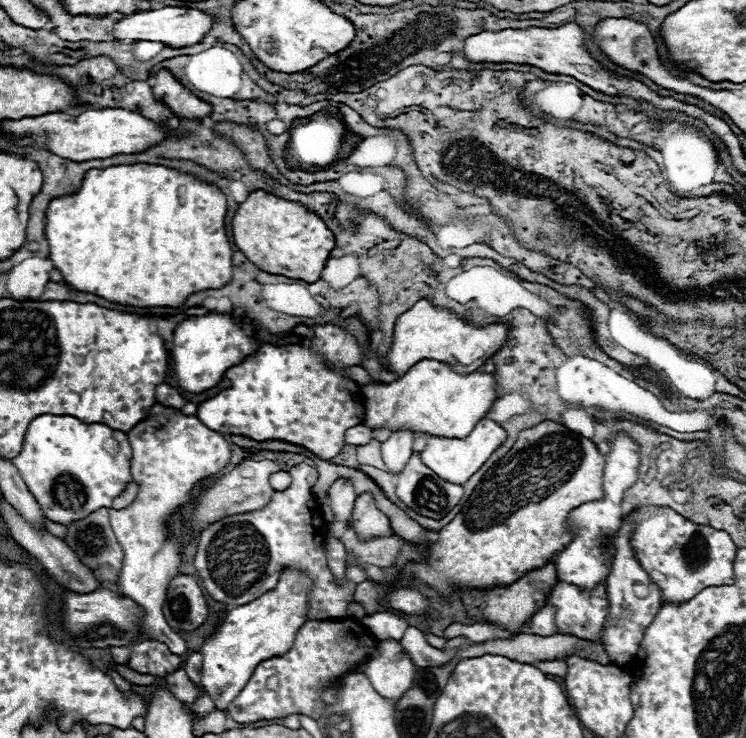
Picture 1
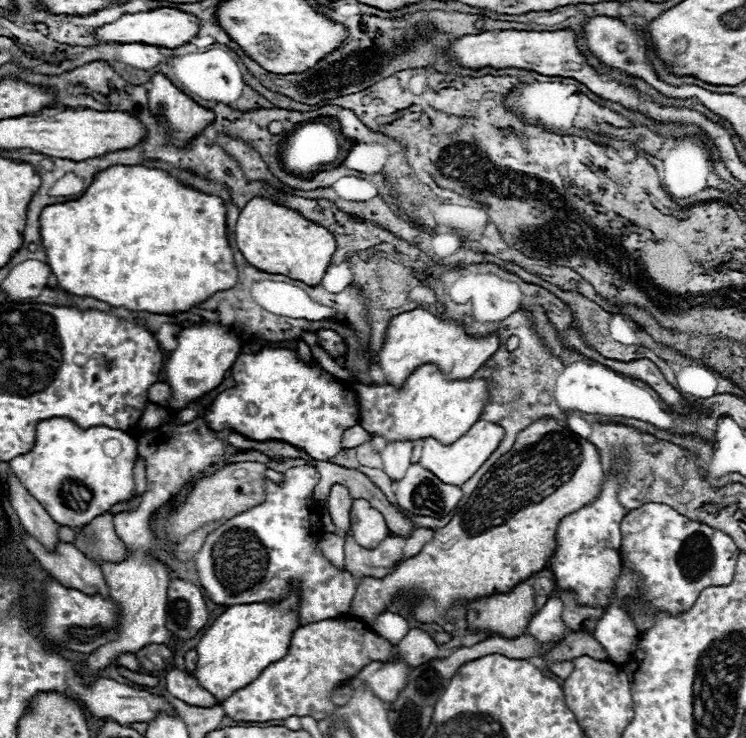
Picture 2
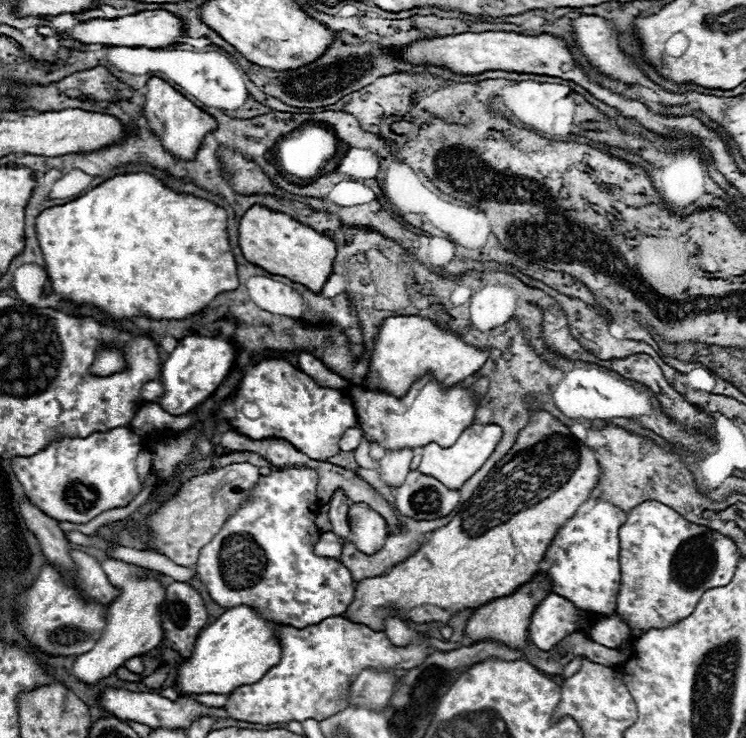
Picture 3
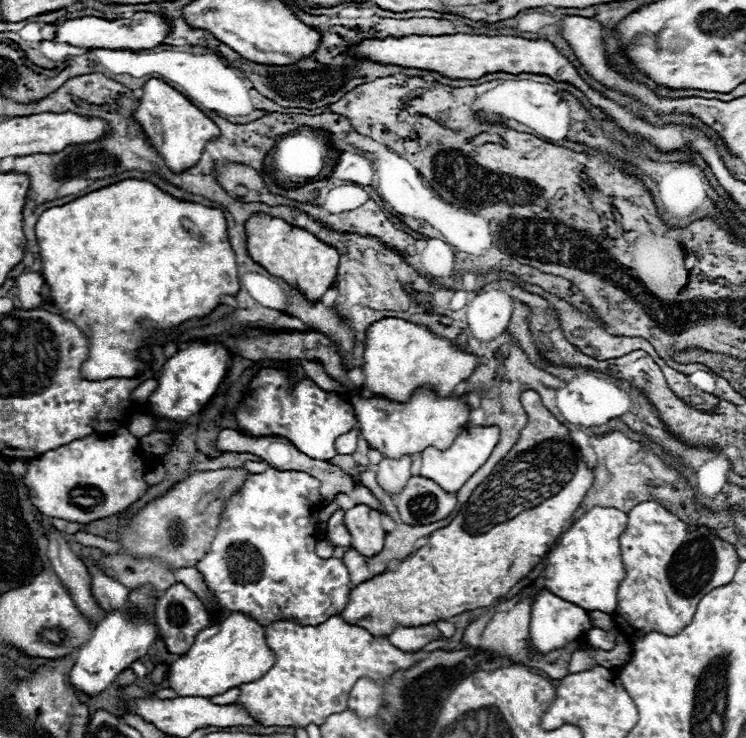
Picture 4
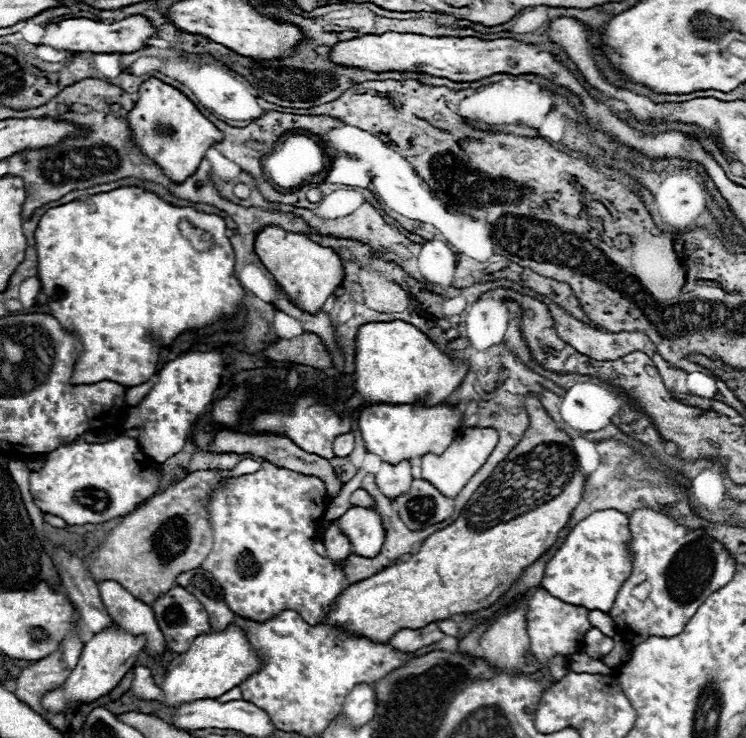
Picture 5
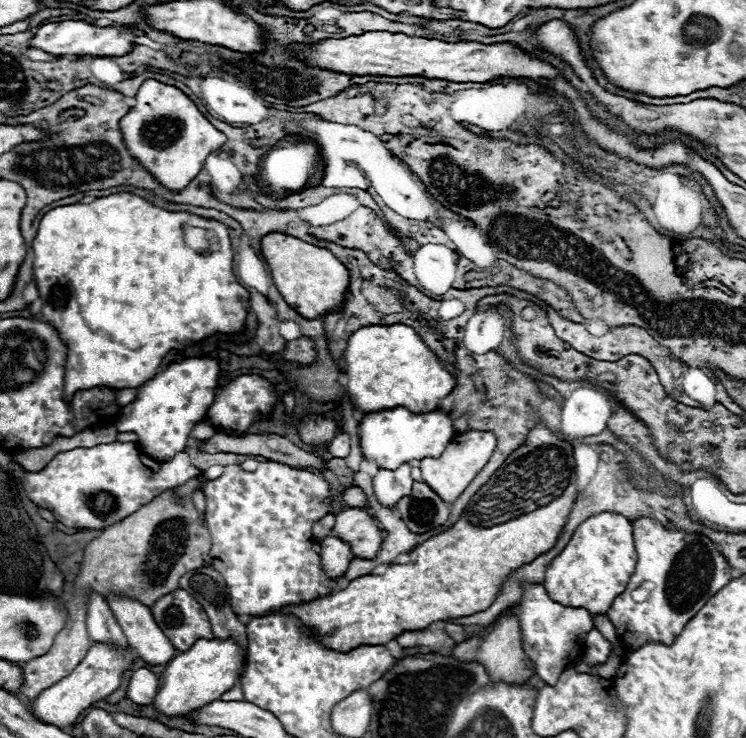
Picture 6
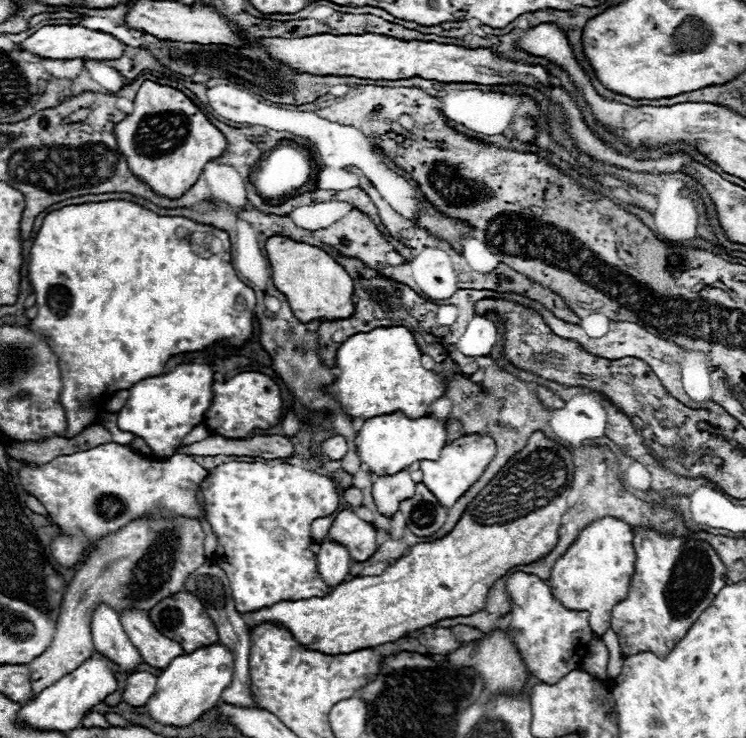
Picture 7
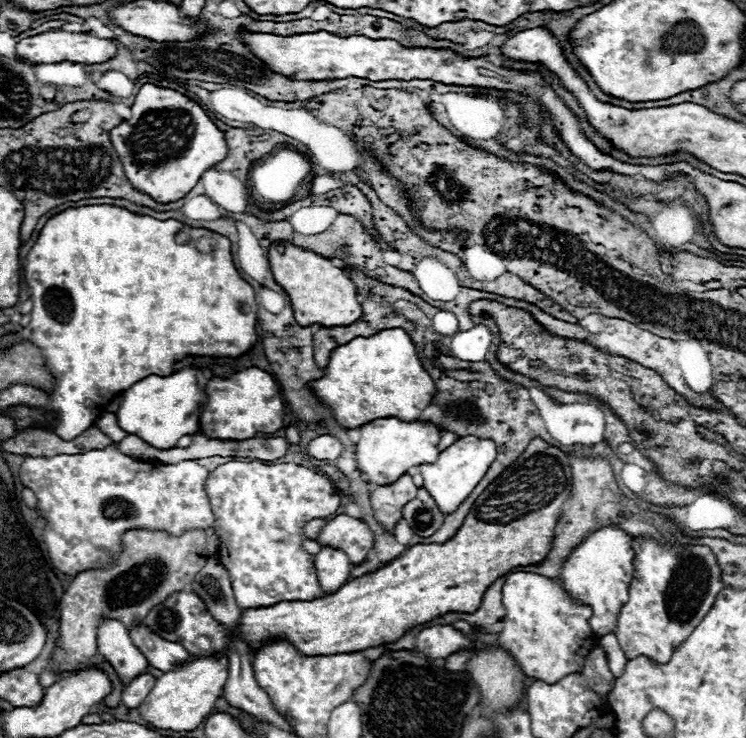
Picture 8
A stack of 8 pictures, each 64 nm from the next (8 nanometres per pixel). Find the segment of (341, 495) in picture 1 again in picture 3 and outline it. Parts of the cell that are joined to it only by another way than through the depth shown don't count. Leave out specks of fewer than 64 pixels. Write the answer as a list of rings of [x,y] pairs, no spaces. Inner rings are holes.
[[[336,490],[336,494],[330,500],[330,524],[332,524],[332,532],[348,542],[350,538],[350,526],[348,526],[348,506],[344,504],[344,492]]]

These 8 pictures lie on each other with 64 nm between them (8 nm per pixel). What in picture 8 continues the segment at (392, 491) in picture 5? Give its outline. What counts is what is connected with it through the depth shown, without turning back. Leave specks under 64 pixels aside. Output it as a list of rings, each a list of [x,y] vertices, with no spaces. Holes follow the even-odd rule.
[[[404,474],[400,482],[394,482],[392,486],[376,486],[370,494],[370,504],[374,510],[374,518],[382,524],[386,532],[392,532],[398,520],[402,518],[402,508],[412,498],[416,498],[418,488],[412,484],[412,478]]]

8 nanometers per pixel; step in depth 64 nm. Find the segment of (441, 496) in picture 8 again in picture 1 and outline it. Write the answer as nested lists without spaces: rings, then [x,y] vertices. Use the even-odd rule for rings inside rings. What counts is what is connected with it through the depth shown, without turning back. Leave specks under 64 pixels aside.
[[[482,418],[466,438],[436,438],[436,436],[428,436],[426,438],[426,448],[422,450],[422,462],[432,472],[436,472],[440,478],[444,478],[446,482],[466,484],[466,480],[476,470],[480,470],[480,466],[490,458],[490,454],[504,440],[506,440],[506,430],[502,426],[498,426],[496,422]]]

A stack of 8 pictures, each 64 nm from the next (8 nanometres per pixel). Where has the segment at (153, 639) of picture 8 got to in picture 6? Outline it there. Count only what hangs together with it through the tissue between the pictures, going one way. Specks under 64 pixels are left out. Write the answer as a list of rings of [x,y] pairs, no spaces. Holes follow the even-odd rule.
[[[112,594],[106,600],[112,606],[116,620],[120,622],[120,628],[124,630],[128,644],[134,648],[136,656],[140,656],[144,662],[152,666],[168,664],[170,658],[178,654],[172,642],[156,626],[148,606],[132,602],[128,598],[116,598]]]

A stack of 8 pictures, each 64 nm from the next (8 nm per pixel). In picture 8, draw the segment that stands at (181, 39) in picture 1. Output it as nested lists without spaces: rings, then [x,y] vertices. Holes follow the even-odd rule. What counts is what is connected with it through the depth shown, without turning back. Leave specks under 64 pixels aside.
[[[48,30],[38,36],[24,38],[16,44],[16,56],[30,64],[44,64],[44,62],[80,62],[80,64],[100,64],[116,56],[116,42],[98,38],[94,34],[84,32],[56,32]]]

